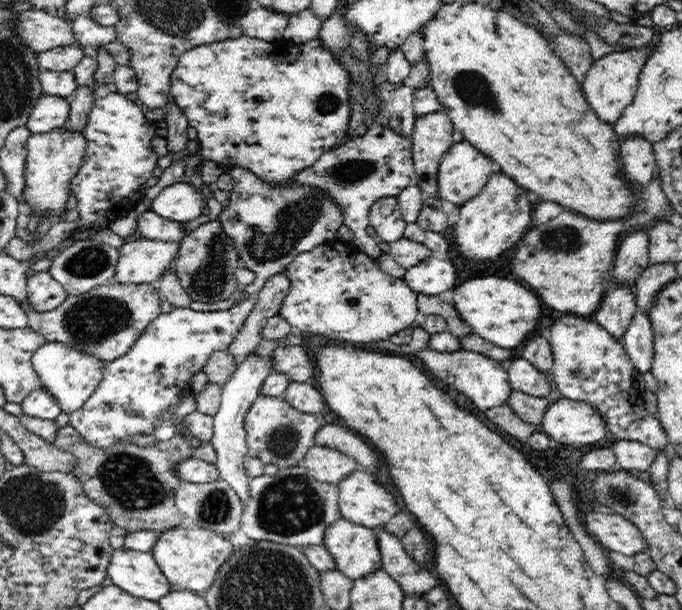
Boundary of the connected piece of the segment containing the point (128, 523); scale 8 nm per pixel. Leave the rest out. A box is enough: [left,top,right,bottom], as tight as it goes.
[54,424,195,534]

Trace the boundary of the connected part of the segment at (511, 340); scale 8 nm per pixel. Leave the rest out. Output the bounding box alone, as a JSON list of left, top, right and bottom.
[453,278,542,349]

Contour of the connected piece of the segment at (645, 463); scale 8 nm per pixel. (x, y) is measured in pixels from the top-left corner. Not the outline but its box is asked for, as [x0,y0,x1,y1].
[610,440,657,470]

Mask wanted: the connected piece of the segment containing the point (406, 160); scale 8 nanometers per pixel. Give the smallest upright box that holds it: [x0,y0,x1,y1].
[268,122,415,260]

